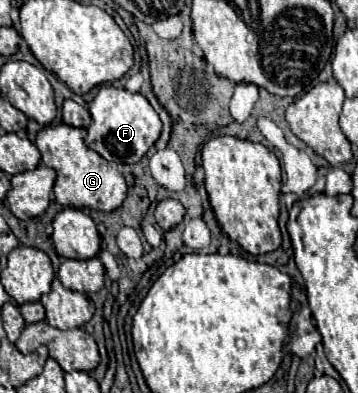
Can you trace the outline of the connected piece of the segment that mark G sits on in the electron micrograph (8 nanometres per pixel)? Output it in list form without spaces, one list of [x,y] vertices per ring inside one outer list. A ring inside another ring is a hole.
[[[64,123],[48,125],[36,135],[36,147],[42,155],[42,163],[58,173],[54,183],[54,197],[64,207],[114,211],[126,199],[126,181],[116,163],[108,163],[84,143],[84,135],[86,129],[76,129]]]

